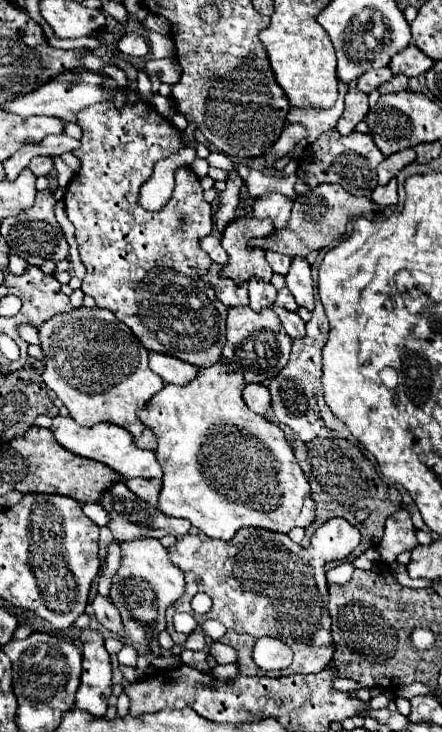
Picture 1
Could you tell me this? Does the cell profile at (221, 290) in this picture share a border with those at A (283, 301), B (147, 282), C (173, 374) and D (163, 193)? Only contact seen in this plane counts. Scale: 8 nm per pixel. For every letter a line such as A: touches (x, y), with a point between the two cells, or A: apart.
A: apart
B: touches (217, 297)
C: apart
D: apart

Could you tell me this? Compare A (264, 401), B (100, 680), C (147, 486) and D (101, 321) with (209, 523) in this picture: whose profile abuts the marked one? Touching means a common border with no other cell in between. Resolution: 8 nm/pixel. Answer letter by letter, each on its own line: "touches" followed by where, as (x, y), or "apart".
A: touches (248, 405)
B: apart
C: touches (159, 492)
D: touches (143, 423)

